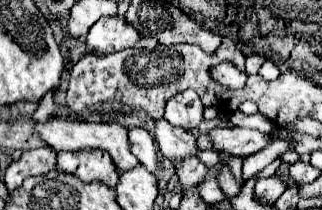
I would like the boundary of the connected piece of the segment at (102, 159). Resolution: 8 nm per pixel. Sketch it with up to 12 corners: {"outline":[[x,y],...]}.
{"outline":[[105,150],[59,152],[59,172],[115,188],[119,170]]}

